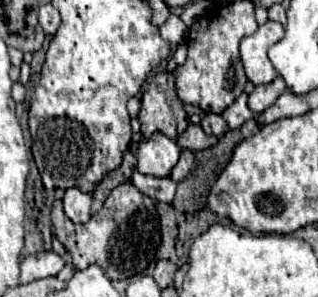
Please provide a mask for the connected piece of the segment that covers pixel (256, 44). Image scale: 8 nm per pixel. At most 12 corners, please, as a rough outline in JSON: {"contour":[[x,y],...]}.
{"contour":[[268,20],[240,42],[244,72],[252,84],[278,74],[268,48],[284,36],[280,22]]}

